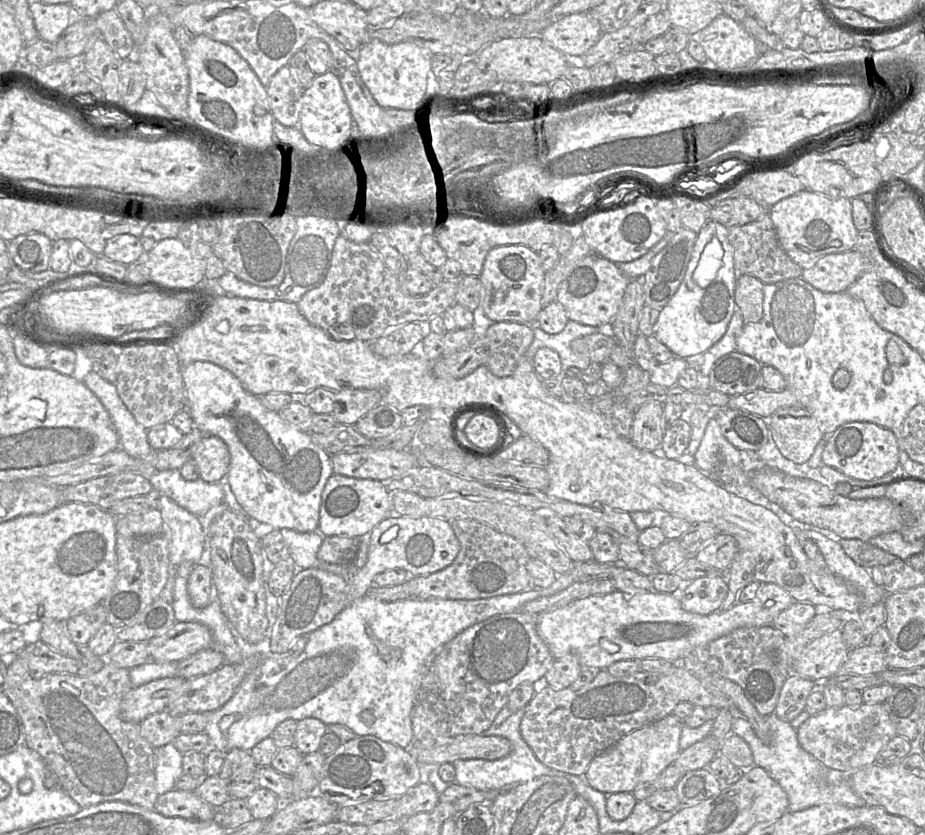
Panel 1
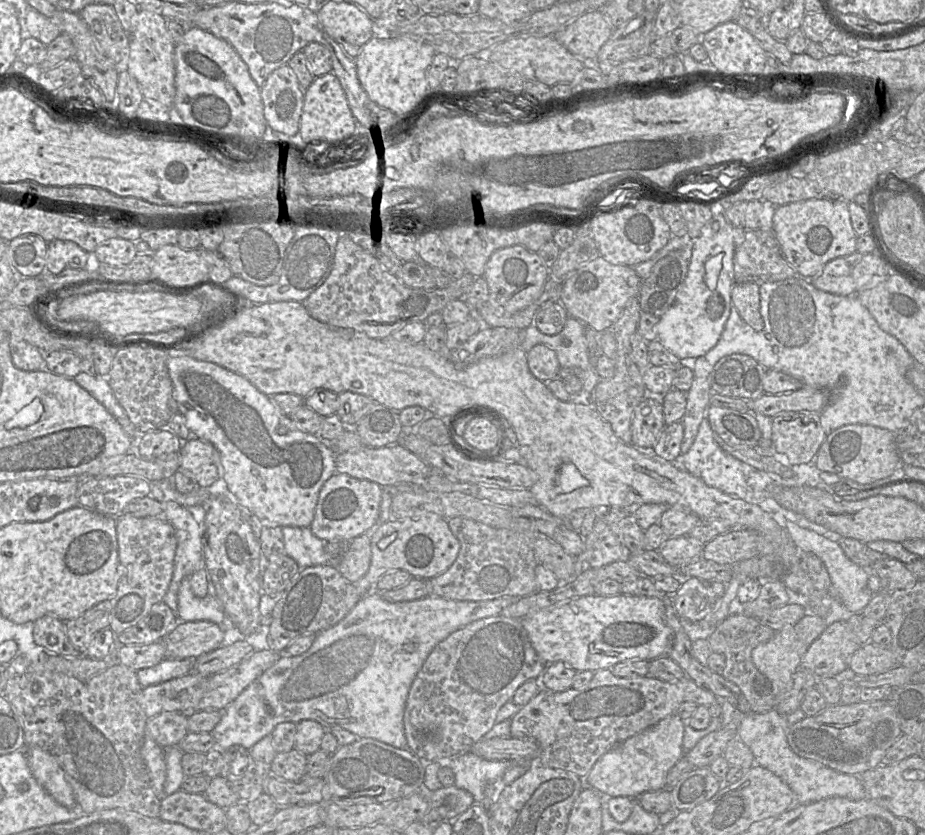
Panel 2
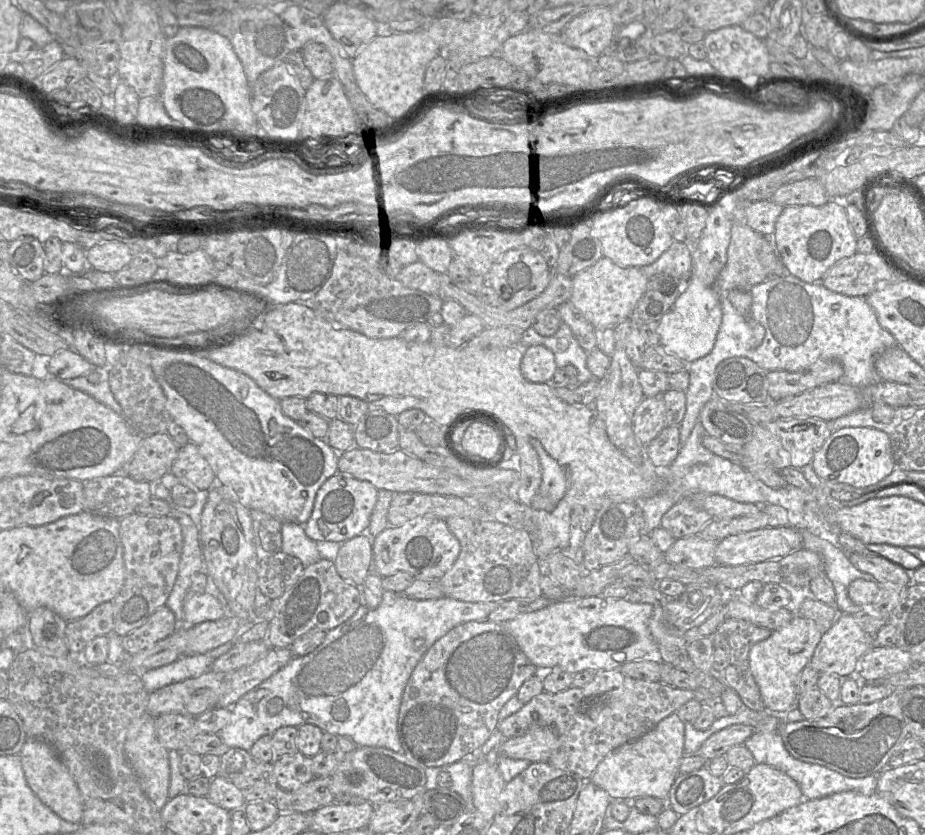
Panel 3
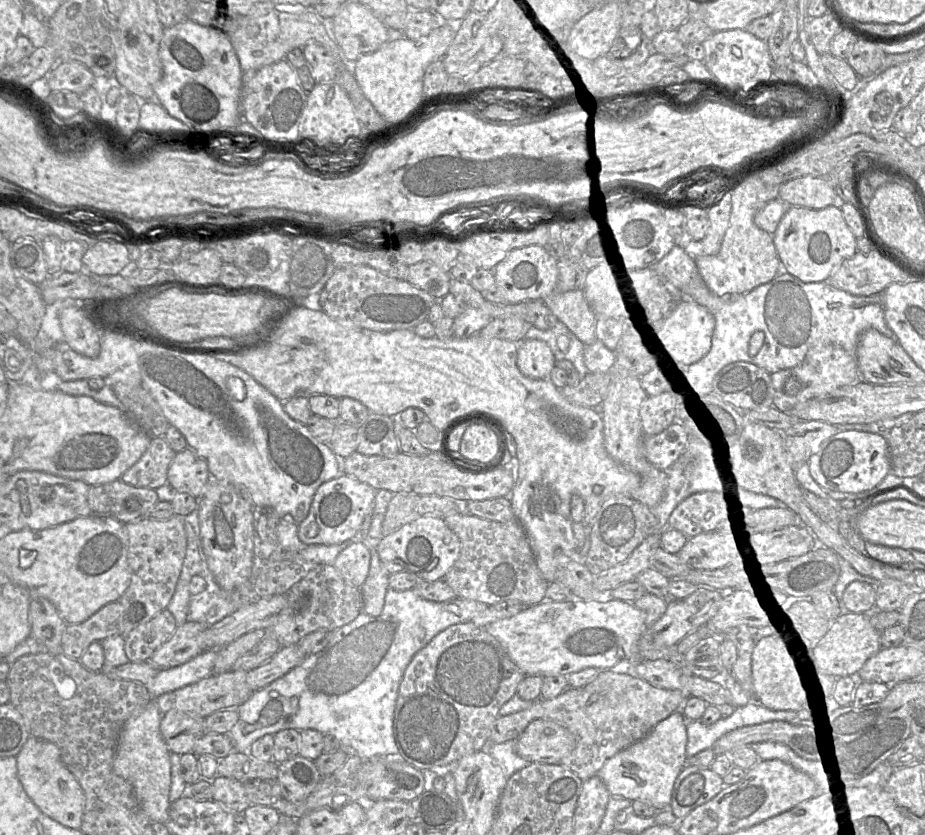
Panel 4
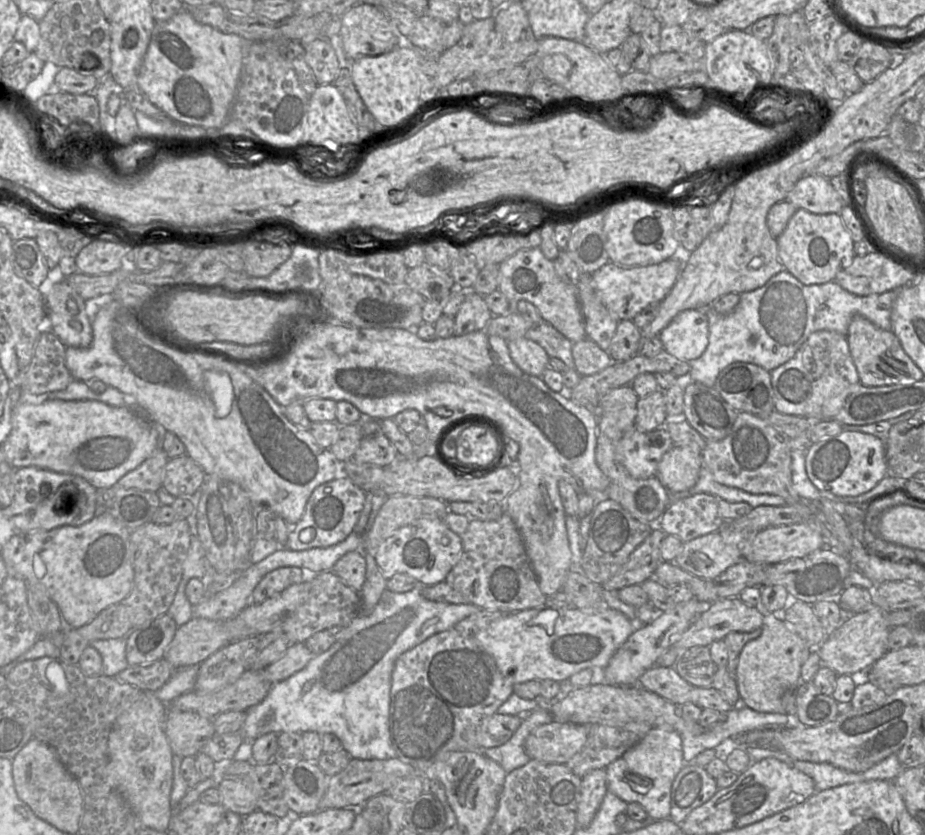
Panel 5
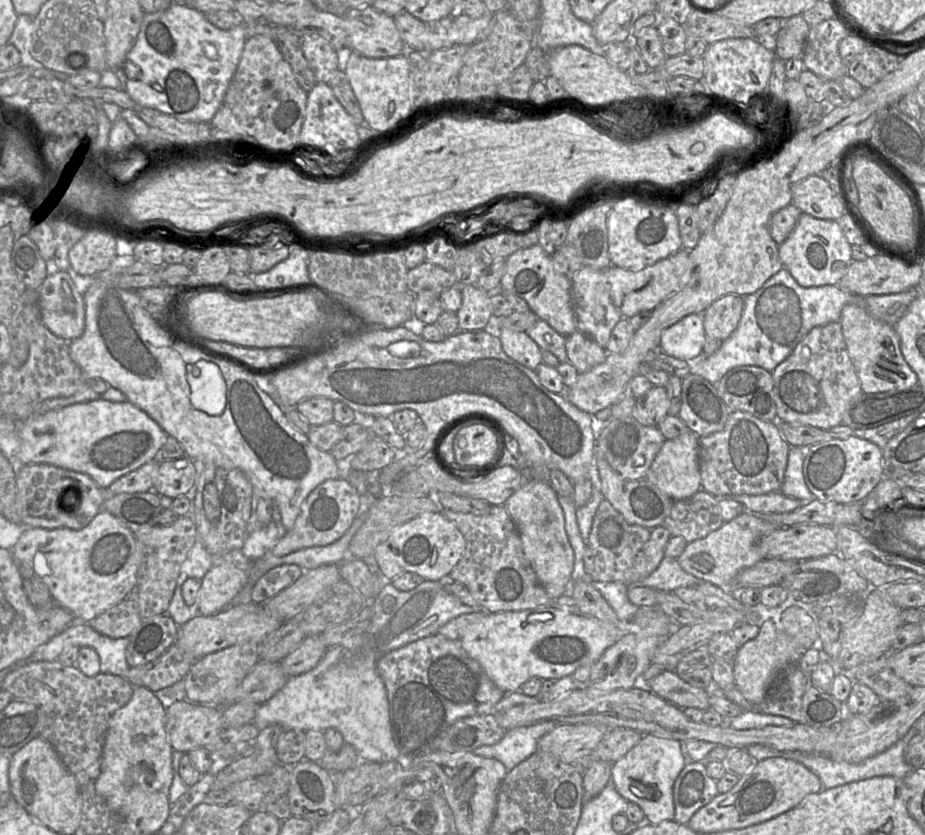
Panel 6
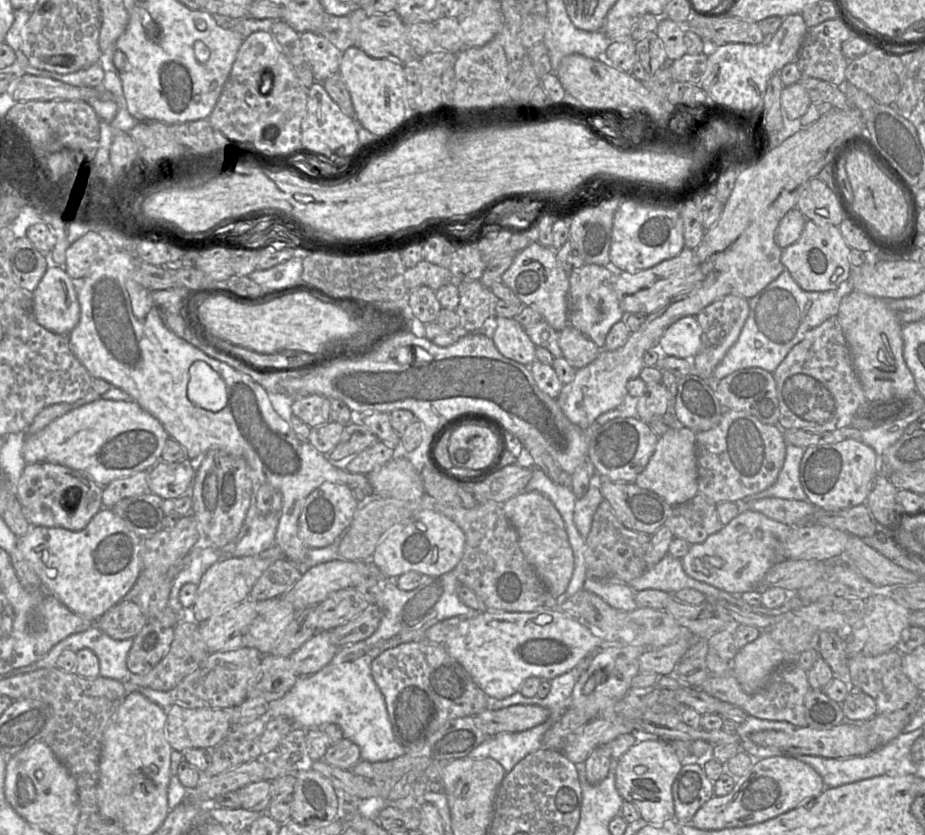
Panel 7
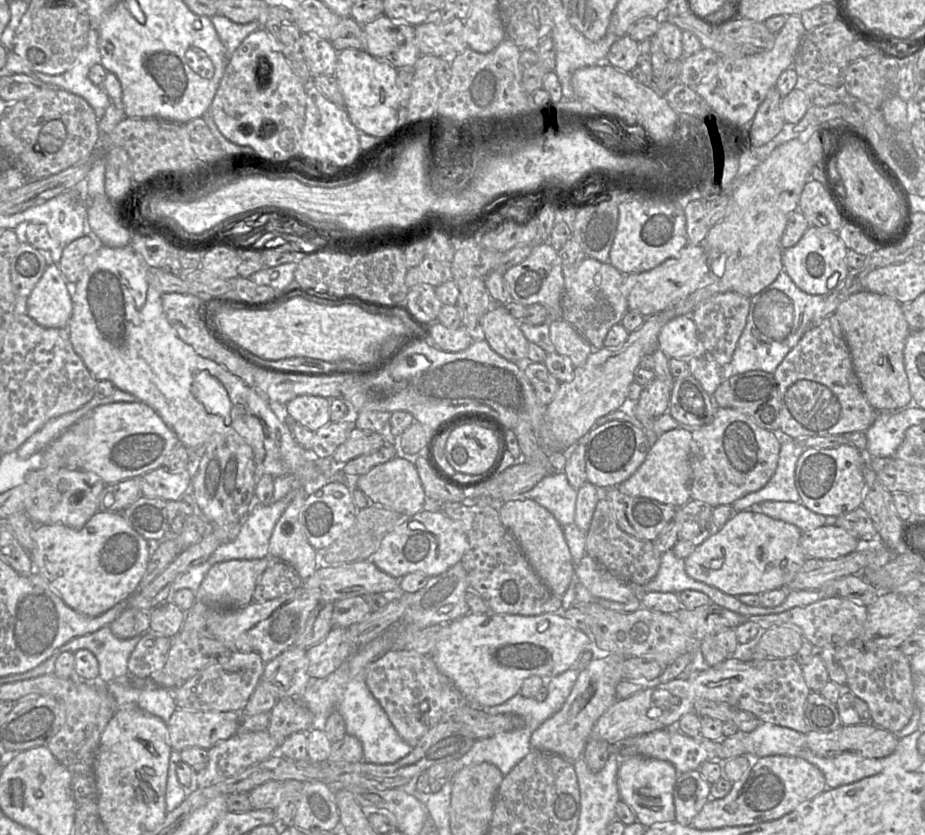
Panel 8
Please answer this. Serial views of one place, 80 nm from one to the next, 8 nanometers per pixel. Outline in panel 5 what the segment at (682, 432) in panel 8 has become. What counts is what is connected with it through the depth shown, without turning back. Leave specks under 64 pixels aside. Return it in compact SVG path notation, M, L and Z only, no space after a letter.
M696 443L674 445L662 457L655 477L669 493L686 491L693 487L702 467L702 449Z

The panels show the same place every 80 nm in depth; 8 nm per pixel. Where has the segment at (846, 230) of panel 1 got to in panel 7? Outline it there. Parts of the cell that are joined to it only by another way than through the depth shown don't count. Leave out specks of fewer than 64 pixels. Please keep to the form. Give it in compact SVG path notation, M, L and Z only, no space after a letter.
M806 220L799 239L782 249L781 263L801 289L809 292L837 290L839 285L849 279L851 248L846 244L837 226L817 225Z

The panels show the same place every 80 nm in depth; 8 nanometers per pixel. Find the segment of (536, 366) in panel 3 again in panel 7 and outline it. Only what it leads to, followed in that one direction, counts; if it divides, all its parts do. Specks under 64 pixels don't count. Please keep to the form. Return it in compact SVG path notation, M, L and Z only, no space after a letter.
M492 317L492 340L506 358L529 366L536 360L536 345L514 318Z

